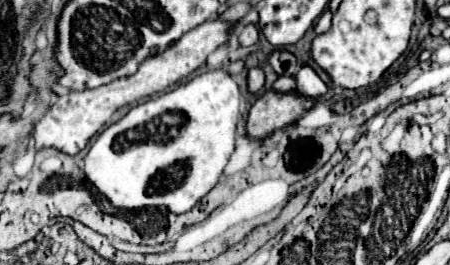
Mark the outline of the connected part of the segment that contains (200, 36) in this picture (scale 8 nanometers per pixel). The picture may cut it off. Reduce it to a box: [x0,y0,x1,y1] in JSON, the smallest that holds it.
[31,18,235,156]

